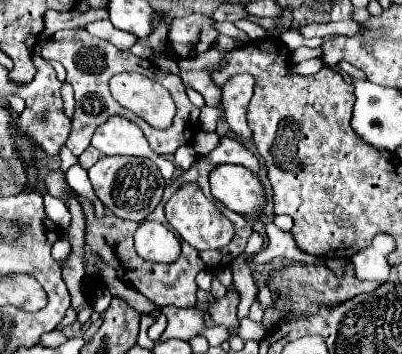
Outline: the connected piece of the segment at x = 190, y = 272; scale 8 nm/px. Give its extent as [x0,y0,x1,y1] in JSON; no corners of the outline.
[78,196,252,307]

